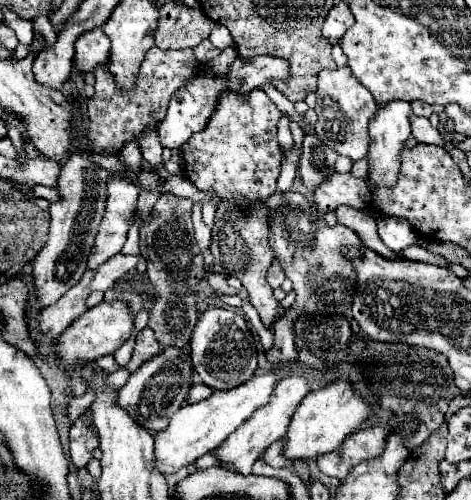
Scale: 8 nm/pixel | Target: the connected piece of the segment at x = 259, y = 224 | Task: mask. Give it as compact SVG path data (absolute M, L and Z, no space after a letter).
M222 206L216 210L216 224L212 230L210 250L214 254L216 264L212 272L220 272L224 276L236 276L242 286L248 290L252 306L258 310L262 324L268 330L274 330L274 324L286 314L286 308L274 298L272 288L266 282L266 270L272 264L274 256L268 248L268 218L262 208L252 208L248 212L236 210L234 206Z

